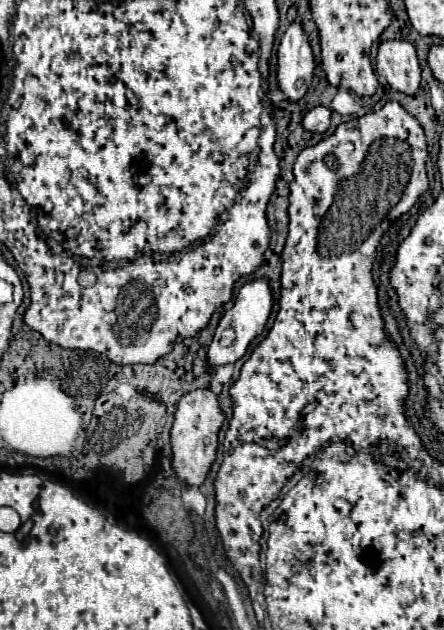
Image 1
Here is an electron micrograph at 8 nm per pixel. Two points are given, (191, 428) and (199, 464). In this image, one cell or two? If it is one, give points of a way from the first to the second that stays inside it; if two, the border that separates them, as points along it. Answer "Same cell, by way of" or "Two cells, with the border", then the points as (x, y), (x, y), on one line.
Same cell, by way of (200, 446)

